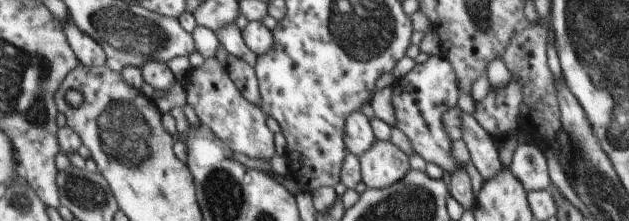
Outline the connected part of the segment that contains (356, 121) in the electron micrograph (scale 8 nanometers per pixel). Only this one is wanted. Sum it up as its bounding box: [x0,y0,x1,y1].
[343,110,376,158]

